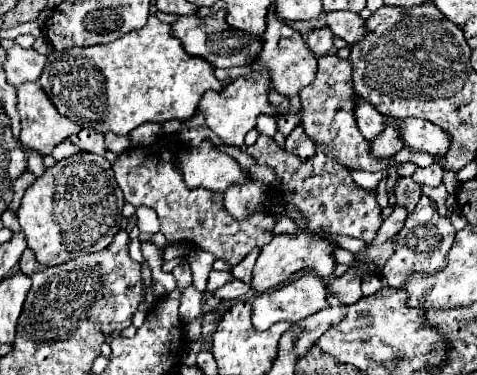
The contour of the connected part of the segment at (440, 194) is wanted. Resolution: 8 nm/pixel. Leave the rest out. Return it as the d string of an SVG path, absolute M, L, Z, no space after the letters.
M422 185L422 193L424 193L424 195L428 195L428 197L434 197L434 201L438 203L438 213L440 213L440 215L446 215L444 199L446 199L448 191L446 191L446 187L444 187L444 185L438 185L437 187Z

